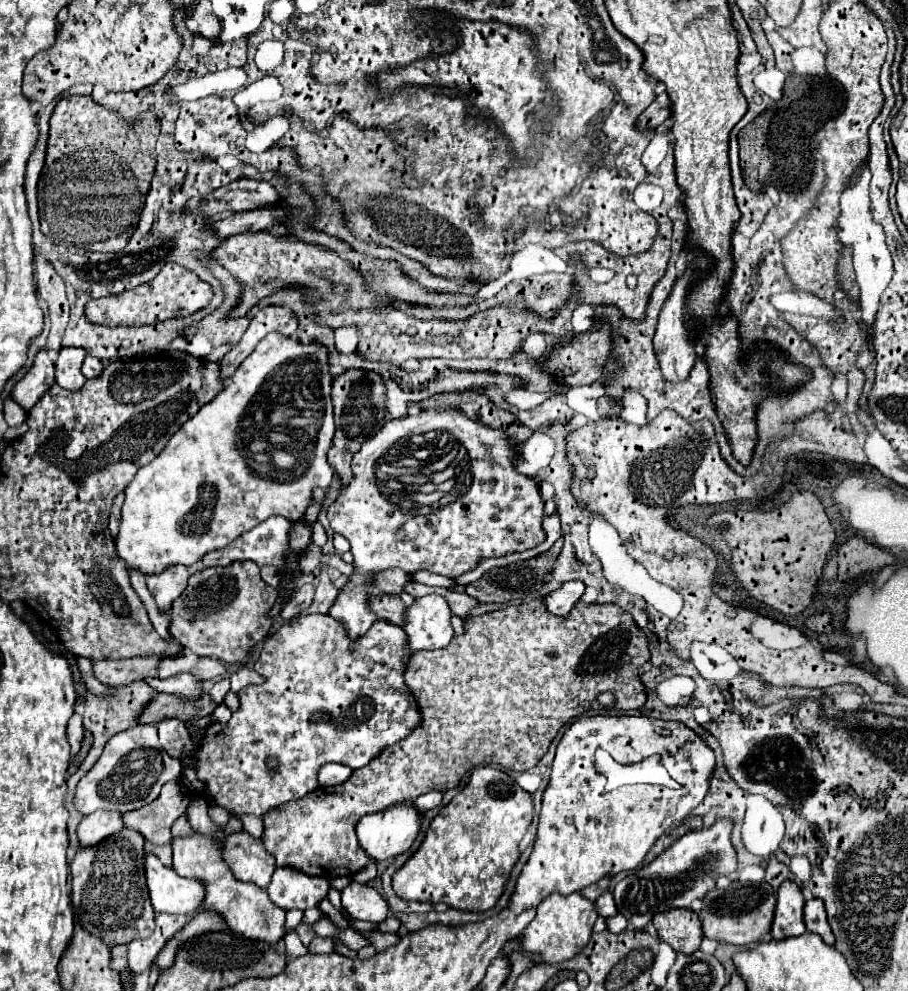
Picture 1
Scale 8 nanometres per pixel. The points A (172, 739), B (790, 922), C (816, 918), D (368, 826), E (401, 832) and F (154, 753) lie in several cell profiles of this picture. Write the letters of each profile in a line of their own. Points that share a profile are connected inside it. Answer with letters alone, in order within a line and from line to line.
A
B
C
D E
F

